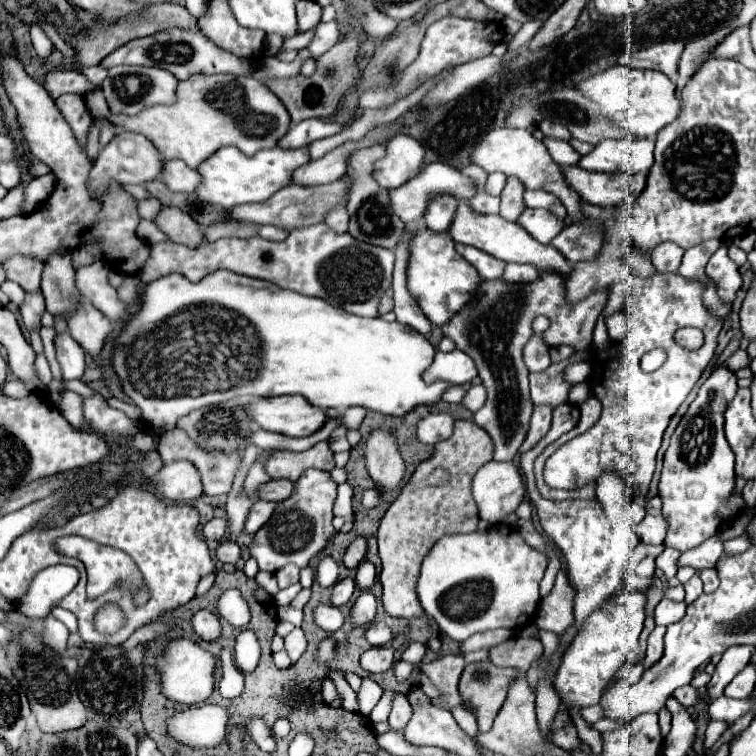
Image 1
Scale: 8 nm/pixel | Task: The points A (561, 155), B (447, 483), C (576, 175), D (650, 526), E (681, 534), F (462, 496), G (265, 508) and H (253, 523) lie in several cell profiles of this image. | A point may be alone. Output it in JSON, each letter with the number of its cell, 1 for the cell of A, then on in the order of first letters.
{"A":1,"B":2,"C":3,"D":4,"E":5,"F":2,"G":6,"H":6}

